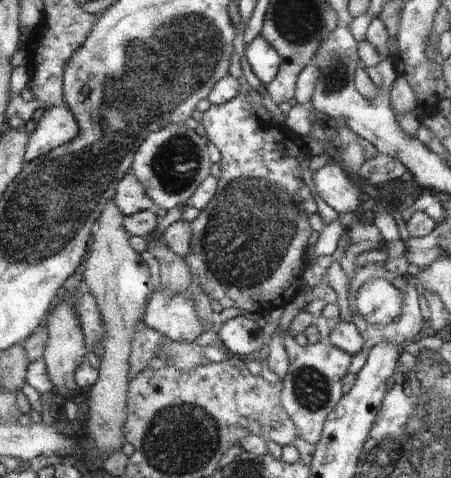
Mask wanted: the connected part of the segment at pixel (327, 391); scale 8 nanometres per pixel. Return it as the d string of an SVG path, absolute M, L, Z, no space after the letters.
M288 334L282 337L282 345L287 355L288 365L287 374L279 380L281 384L279 404L291 418L297 436L309 444L317 444L327 414L342 396L340 380L347 374L351 356L327 344L327 341L305 346L297 345L293 337Z

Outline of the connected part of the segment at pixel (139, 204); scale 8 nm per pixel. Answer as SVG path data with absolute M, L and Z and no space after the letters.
M128 174L119 181L115 202L122 209L124 216L137 212L151 211L156 208L154 200L143 186L142 181L134 174Z

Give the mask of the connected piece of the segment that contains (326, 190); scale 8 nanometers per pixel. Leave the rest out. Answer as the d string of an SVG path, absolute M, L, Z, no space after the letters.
M325 163L310 176L315 192L337 214L359 214L360 202L357 196L361 193L358 193L358 183L347 176L339 164Z

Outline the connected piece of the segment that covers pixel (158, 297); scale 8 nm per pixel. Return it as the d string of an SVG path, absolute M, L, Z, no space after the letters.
M159 280L154 287L155 292L143 318L145 324L175 341L186 342L197 338L201 316L190 288L185 292L175 292Z

